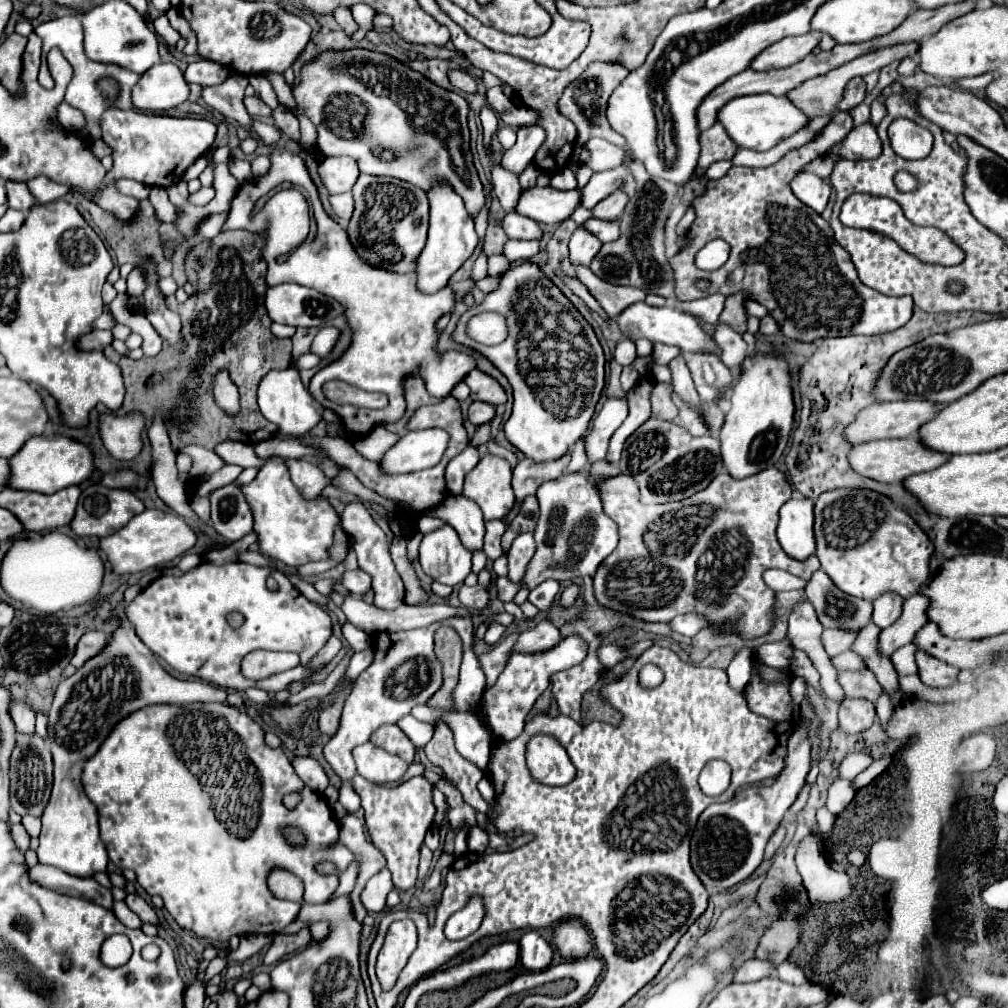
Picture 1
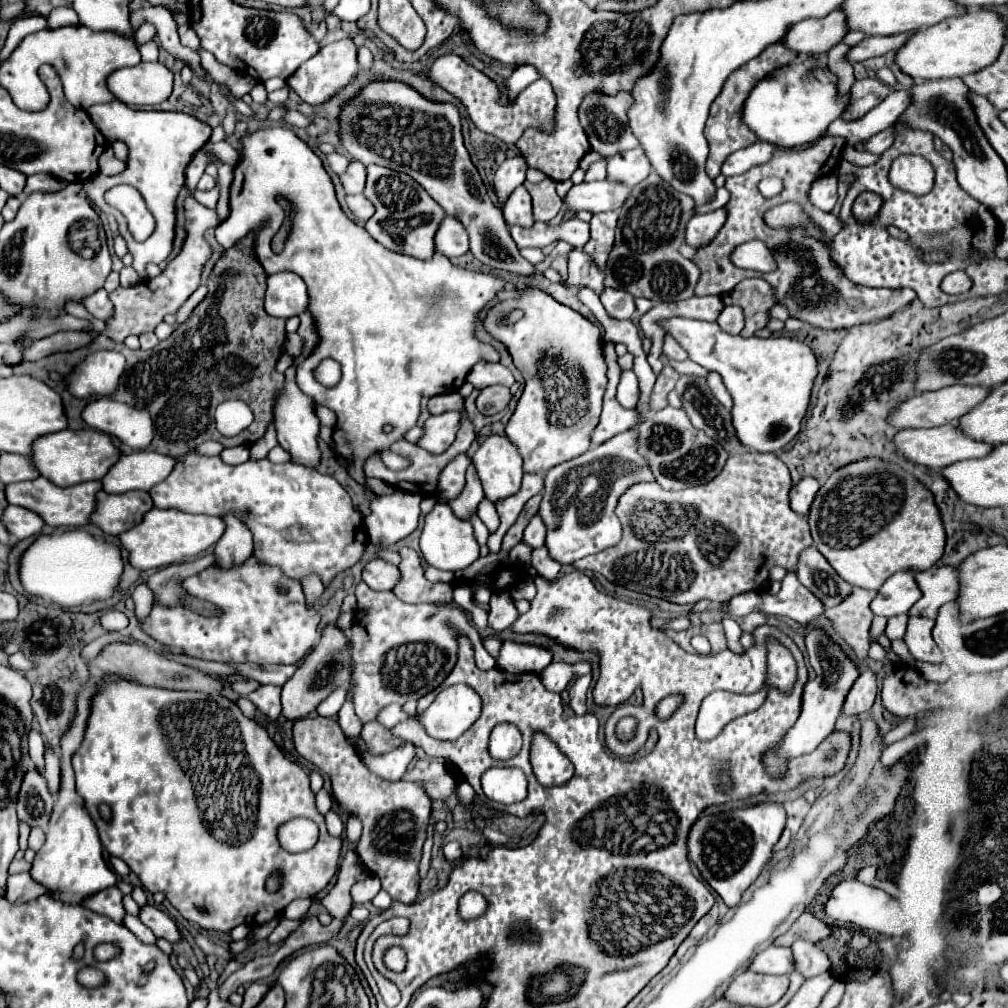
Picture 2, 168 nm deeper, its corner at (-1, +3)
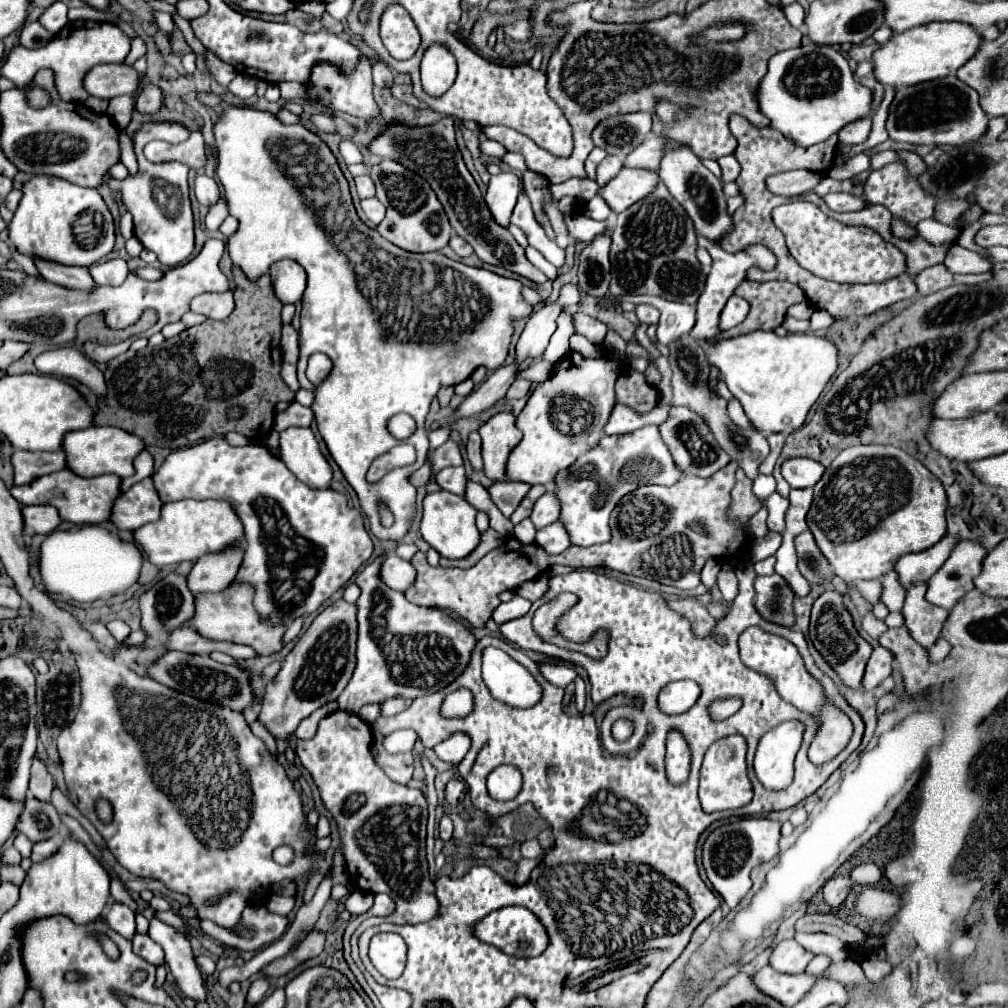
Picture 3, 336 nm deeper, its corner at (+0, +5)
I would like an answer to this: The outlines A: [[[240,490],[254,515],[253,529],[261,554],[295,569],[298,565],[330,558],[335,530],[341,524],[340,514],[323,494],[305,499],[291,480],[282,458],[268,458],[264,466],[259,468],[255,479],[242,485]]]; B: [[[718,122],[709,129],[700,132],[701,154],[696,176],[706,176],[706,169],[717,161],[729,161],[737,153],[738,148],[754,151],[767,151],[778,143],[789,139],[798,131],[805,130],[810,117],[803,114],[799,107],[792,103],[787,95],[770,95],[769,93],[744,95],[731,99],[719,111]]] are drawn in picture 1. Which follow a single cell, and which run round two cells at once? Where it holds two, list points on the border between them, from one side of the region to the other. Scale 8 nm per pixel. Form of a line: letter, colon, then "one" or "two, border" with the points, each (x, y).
A: one
B: two, border (718, 121), (727, 134), (738, 147)

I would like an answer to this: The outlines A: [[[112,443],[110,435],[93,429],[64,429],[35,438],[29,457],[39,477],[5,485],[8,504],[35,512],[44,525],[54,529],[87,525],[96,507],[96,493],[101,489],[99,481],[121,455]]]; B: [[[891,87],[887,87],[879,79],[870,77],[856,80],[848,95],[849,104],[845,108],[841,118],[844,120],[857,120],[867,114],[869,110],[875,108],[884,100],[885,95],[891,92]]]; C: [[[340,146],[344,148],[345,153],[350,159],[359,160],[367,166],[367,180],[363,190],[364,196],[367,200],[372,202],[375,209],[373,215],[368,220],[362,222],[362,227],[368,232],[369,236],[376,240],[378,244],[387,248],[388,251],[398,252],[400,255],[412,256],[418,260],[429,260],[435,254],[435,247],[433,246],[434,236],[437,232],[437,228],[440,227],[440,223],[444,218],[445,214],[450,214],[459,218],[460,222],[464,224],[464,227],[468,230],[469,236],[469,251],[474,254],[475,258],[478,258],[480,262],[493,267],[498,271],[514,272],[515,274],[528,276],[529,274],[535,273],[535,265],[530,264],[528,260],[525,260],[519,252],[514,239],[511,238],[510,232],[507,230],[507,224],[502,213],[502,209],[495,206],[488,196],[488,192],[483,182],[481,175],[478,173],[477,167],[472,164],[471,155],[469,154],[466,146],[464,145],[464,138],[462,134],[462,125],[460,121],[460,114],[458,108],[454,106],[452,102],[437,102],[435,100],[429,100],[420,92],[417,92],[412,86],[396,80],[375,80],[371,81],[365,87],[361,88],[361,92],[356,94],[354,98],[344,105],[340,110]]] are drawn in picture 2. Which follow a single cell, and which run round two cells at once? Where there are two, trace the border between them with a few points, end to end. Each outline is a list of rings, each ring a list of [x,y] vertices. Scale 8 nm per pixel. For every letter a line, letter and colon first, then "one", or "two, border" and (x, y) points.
A: two, border (39, 477), (43, 476), (59, 486), (69, 486), (88, 480), (98, 481)
B: one
C: two, border (367, 167), (372, 163), (376, 163), (398, 172), (407, 173), (445, 213)

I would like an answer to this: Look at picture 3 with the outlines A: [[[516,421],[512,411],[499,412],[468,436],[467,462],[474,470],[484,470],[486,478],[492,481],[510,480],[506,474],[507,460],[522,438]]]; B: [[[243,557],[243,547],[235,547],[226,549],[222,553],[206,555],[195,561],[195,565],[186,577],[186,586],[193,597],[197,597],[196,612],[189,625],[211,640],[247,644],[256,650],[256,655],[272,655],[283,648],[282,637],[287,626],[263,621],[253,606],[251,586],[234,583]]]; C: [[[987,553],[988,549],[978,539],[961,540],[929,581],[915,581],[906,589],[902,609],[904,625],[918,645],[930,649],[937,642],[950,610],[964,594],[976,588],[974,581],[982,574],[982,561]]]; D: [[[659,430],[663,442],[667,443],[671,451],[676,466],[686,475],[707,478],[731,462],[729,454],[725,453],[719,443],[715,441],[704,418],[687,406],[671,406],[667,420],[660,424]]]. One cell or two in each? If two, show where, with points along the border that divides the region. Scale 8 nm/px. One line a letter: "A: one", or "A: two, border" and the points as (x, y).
A: two, border (478, 432), (481, 438), (482, 468)
B: two, border (233, 583), (221, 592), (208, 592), (196, 596)
C: two, border (928, 581), (924, 597), (928, 601), (940, 605), (949, 611)
D: one

